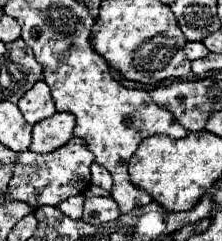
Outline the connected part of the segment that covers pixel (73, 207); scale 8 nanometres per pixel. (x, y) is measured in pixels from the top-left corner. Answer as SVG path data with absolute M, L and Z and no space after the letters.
M71 196L65 202L61 202L61 212L69 218L81 218L83 212L83 196Z

